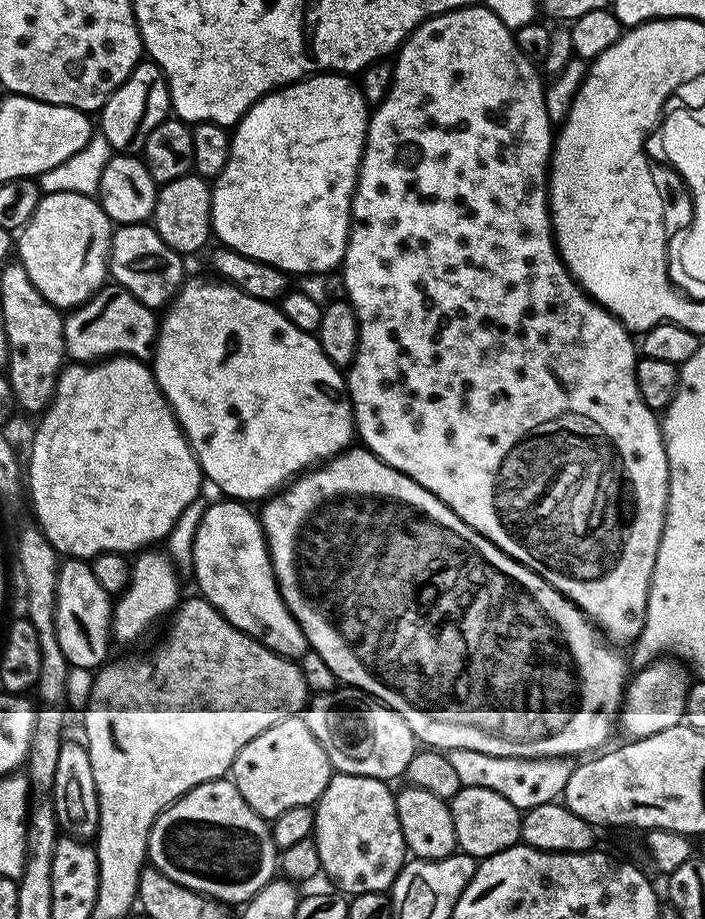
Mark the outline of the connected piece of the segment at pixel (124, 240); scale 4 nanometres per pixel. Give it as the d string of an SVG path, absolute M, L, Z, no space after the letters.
M151 223L122 224L113 231L112 245L108 251L111 279L134 294L134 298L141 300L147 308L160 310L172 303L186 280L184 260L181 253L162 242Z

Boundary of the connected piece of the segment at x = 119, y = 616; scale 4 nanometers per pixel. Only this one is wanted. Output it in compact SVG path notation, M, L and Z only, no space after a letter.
M160 550L141 551L135 557L137 560L131 561L128 585L119 593L112 609L113 641L121 640L124 644L134 643L143 632L150 631L164 615L167 617L181 603L180 580L176 577L176 568L162 553L156 551Z

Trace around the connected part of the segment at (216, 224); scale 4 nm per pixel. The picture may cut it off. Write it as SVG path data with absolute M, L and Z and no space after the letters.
M312 74L307 78L281 86L257 100L245 112L240 123L235 125L232 136L232 154L224 168L224 176L232 179L236 185L227 184L220 178L211 185L212 189L212 231L215 239L220 239L227 247L261 264L269 264L281 273L322 272L331 273L344 263L344 251L348 245L348 234L352 227L352 198L356 191L356 181L360 175L360 159L364 156L364 146L368 139L368 121L370 104L365 100L359 83L344 74Z

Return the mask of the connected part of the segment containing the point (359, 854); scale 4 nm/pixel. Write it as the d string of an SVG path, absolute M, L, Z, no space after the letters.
M341 772L333 775L320 799L316 801L316 831L318 858L323 875L333 880L341 893L357 896L367 892L388 892L406 863L402 826L396 813L396 798L385 781Z

